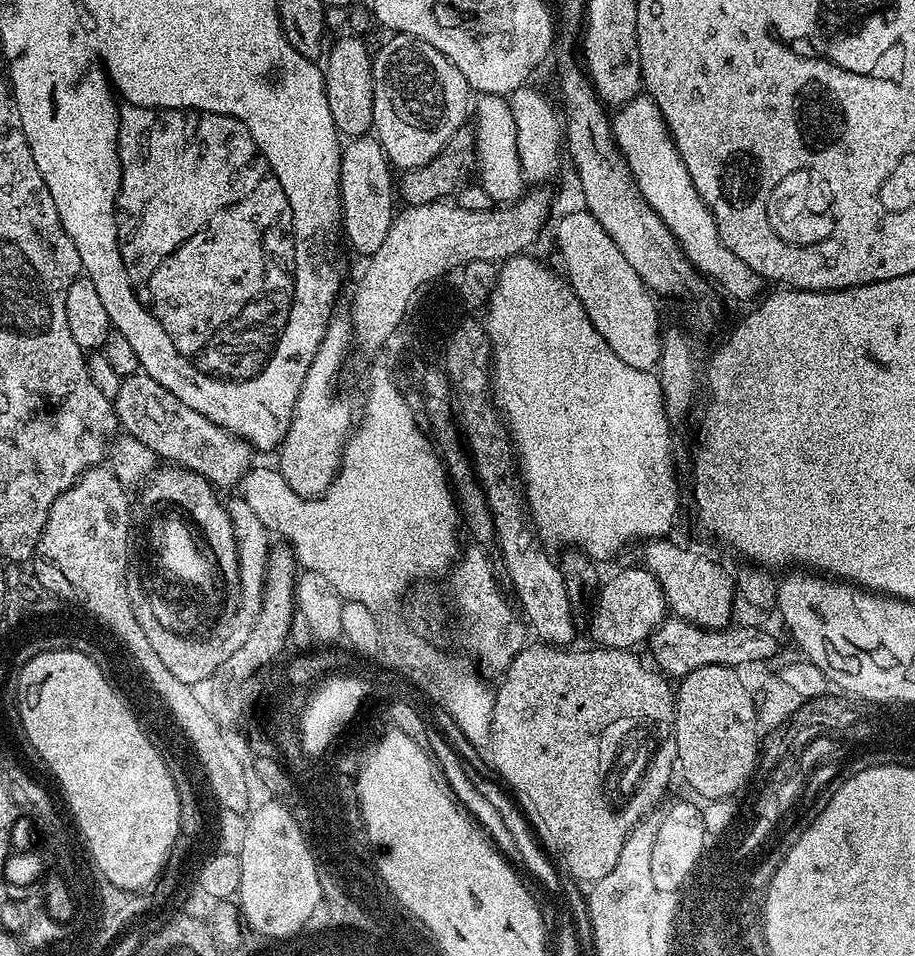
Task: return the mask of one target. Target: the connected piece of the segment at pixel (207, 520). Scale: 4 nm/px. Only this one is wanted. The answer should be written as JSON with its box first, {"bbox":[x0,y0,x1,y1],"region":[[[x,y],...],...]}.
{"bbox":[142,466,240,586],"region":[[[164,466],[153,472],[151,481],[143,485],[142,493],[152,504],[164,504],[172,500],[177,513],[183,514],[194,525],[195,531],[202,537],[207,551],[210,552],[219,568],[219,575],[232,586],[240,583],[240,567],[238,566],[238,550],[234,538],[234,526],[230,522],[230,514],[225,501],[219,500],[217,489],[202,474],[192,472],[183,466]]]}

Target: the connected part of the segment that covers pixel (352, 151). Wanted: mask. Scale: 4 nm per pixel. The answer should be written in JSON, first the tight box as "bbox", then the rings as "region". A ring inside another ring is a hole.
{"bbox":[340,137,396,258],"region":[[[355,137],[351,139],[341,151],[340,160],[340,205],[341,205],[341,223],[342,232],[345,239],[360,254],[361,257],[367,258],[378,252],[382,243],[386,240],[386,234],[392,225],[394,207],[392,200],[396,198],[396,186],[394,176],[392,180],[391,163],[384,153],[379,141],[375,137]]]}

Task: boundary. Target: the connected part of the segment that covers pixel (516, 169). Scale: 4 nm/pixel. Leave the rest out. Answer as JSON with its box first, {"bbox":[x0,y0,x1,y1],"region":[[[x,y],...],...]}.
{"bbox":[474,96,526,202],"region":[[[480,96],[477,101],[474,104],[474,131],[479,183],[495,202],[515,202],[525,191],[526,179],[519,162],[514,117],[510,106],[503,96]]]}

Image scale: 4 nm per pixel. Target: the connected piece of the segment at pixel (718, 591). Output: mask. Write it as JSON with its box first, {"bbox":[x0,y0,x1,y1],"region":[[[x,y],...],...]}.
{"bbox":[641,538,736,628],"region":[[[657,538],[655,540],[649,540],[643,545],[643,552],[642,552],[642,558],[641,560],[643,562],[643,565],[648,569],[649,572],[652,572],[655,574],[656,580],[659,582],[659,584],[663,588],[664,592],[664,598],[668,603],[669,611],[679,617],[681,620],[689,621],[691,624],[696,624],[700,628],[725,628],[731,623],[731,616],[732,616],[732,610],[734,608],[734,600],[736,601],[736,589],[735,589],[735,583],[733,582],[733,579],[731,578],[730,574],[726,574],[723,570],[723,568],[714,560],[702,555],[697,554],[694,550],[688,550],[686,548],[680,548],[676,543],[671,541],[670,538]]]}

